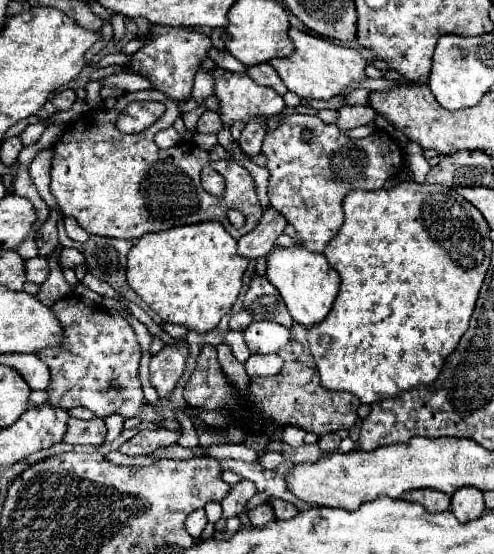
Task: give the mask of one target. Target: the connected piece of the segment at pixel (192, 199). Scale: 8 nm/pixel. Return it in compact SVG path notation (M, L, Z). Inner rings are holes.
M160 93L160 101L166 101L164 115L150 125L150 129L136 135L118 131L116 115L120 111L120 103L110 113L96 109L84 117L84 123L80 119L80 123L68 125L52 149L54 157L50 171L50 191L62 213L74 217L88 233L118 239L140 239L150 231L164 231L200 221L220 221L236 239L252 231L264 213L258 203L252 175L238 163L220 159L216 161L216 171L226 179L226 193L222 199L206 193L200 185L200 171L210 163L208 151L192 143L178 143L170 149L160 149L154 143L154 135L170 127L180 117L176 101L170 101L164 93ZM228 209L238 209L246 217L242 229L234 229L230 225L226 217Z

